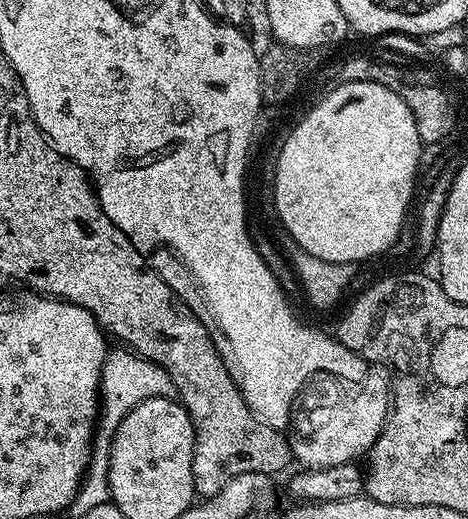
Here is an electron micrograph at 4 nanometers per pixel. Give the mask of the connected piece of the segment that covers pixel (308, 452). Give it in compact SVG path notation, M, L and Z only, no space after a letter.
M368 370L365 378L361 378L363 384L337 378L334 372L325 372L325 378L329 380L327 384L333 386L331 396L327 394L327 400L333 402L321 408L321 428L307 434L307 440L297 444L294 459L301 463L304 469L355 462L366 457L383 433L383 427L387 425L388 416L383 412L383 408L391 411L393 407L393 380L391 376L383 380L383 370Z

